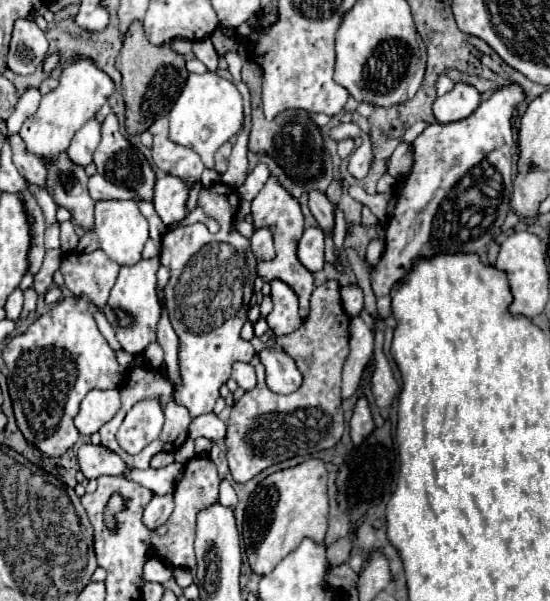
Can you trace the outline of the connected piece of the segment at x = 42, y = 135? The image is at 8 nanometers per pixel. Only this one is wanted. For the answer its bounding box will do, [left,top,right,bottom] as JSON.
[19,59,113,161]

